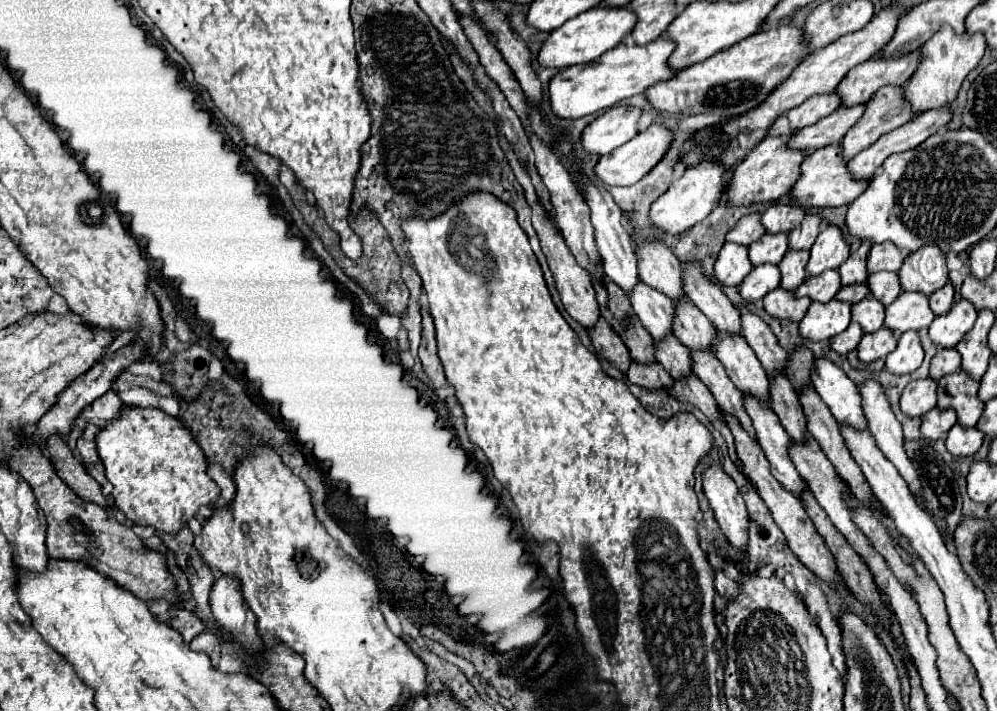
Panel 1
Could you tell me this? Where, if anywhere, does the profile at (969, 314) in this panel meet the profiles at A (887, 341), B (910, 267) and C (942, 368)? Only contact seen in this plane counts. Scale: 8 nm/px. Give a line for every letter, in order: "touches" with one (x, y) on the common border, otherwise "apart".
A: apart
B: apart
C: touches (947, 348)

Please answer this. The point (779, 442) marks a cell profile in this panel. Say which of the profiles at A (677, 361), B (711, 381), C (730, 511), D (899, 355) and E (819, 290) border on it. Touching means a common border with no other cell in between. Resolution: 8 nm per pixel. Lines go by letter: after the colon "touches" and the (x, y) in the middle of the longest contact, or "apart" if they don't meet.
A: apart
B: touches (749, 418)
C: apart
D: apart
E: apart

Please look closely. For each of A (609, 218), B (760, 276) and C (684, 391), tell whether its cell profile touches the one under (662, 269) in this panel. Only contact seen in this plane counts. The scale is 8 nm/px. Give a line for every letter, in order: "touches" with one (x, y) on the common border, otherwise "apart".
A: touches (637, 264)
B: apart
C: apart

